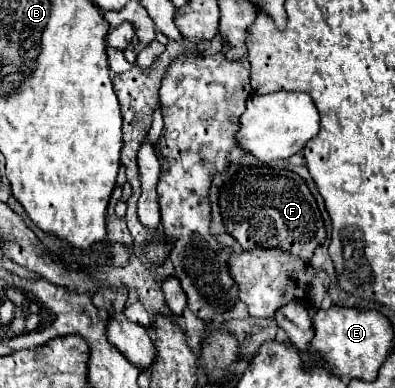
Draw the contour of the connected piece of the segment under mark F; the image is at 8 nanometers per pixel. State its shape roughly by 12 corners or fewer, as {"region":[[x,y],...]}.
{"region":[[242,151],[212,177],[244,249],[310,261],[322,213],[294,171]]}

